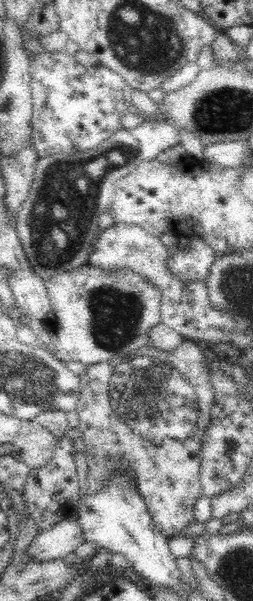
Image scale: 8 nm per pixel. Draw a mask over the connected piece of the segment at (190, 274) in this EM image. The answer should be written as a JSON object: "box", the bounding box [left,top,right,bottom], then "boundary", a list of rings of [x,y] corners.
{"box":[166,236,218,282],"boundary":[[[191,236],[189,248],[172,250],[166,259],[166,266],[178,280],[204,282],[217,257],[218,253],[200,236]]]}

